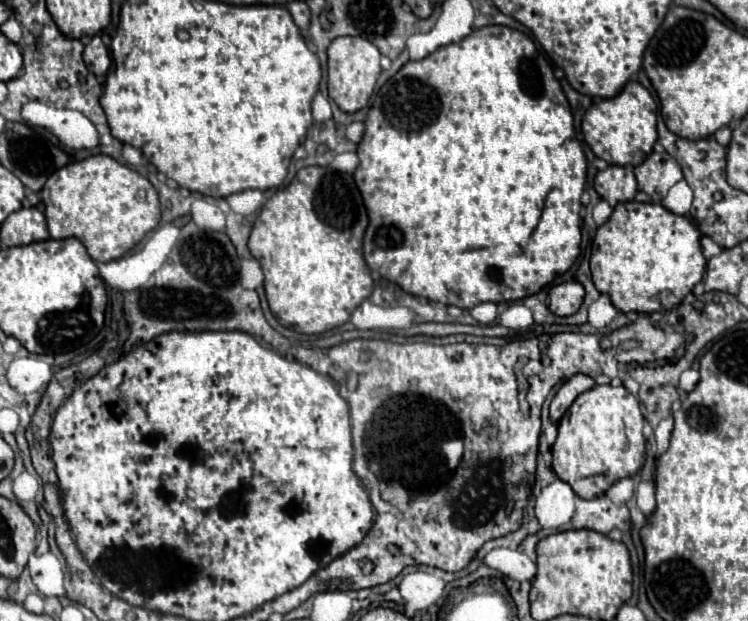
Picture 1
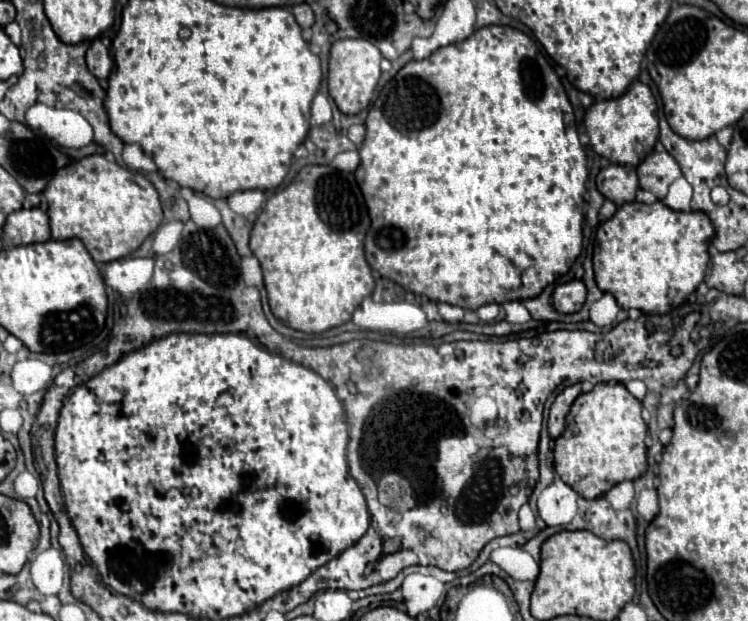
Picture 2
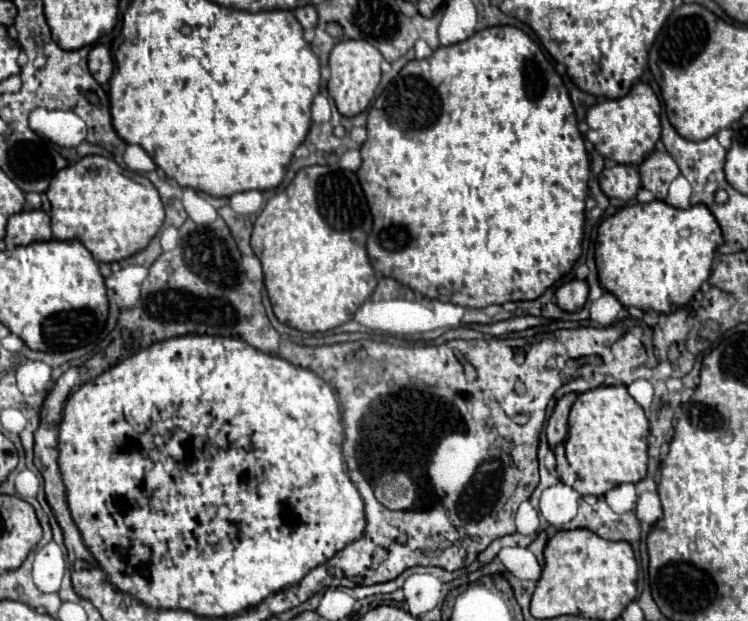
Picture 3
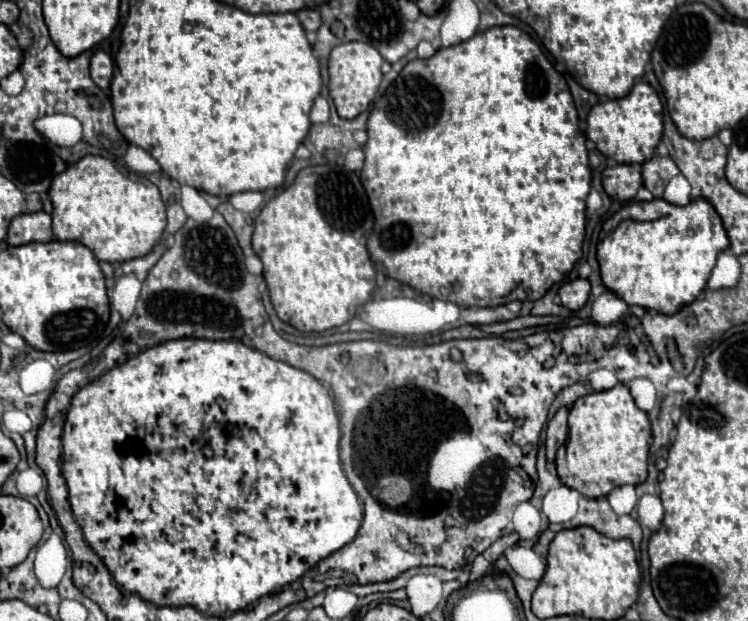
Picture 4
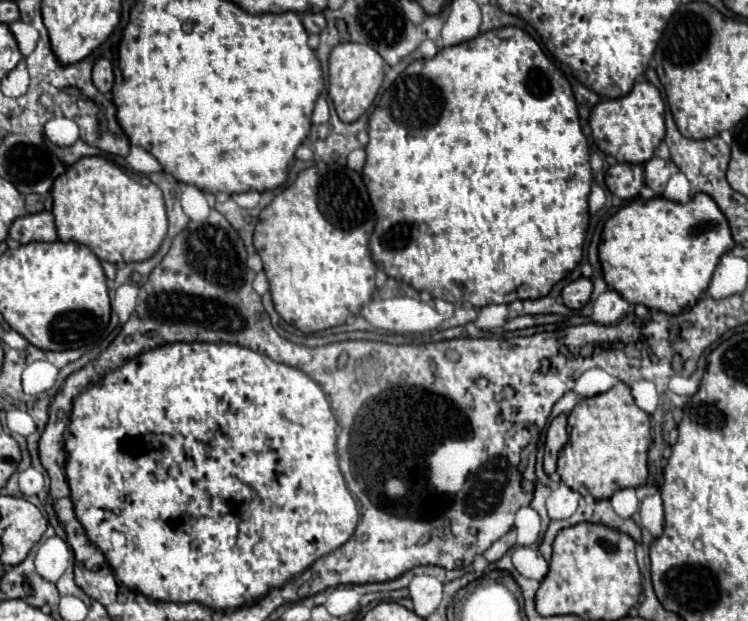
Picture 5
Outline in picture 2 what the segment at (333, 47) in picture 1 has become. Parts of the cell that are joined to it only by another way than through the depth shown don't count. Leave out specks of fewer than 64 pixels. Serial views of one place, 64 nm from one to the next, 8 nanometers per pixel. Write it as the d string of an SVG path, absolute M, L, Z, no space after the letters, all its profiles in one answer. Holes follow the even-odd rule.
M344 38L332 44L328 66L328 92L340 112L358 114L360 110L368 108L380 78L380 60L382 60L380 50L364 38Z

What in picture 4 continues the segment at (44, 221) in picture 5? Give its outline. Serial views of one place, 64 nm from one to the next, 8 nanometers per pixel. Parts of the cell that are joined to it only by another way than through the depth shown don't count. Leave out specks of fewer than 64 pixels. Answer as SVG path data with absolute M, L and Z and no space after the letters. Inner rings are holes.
M46 212L18 214L12 218L8 226L6 242L10 246L20 246L30 242L50 242L50 240L54 240L52 218Z

